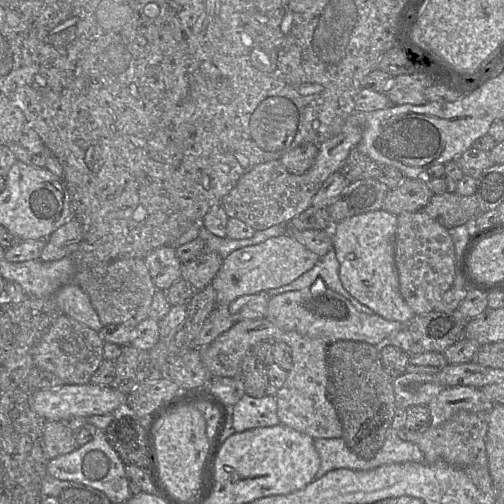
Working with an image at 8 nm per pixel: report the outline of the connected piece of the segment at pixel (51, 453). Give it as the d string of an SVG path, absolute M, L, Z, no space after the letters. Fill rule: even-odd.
M46 421L42 437L43 452L49 460L78 448L75 433L60 421Z

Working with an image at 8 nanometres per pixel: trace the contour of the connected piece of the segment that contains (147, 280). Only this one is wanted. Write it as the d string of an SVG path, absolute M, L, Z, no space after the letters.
M124 258L91 265L78 270L73 282L88 295L102 326L126 324L136 327L149 317L153 296L158 290L152 281L144 259L141 258Z

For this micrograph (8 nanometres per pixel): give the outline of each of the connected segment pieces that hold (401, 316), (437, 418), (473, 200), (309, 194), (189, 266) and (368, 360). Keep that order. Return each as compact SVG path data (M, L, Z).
M379 209L358 214L332 226L333 248L339 261L339 277L343 287L376 314L408 324L416 315L400 292L395 263L394 241L397 215Z
M470 386L445 387L429 403L432 427L448 421L460 411L489 414L494 406L480 388Z
M456 192L434 194L421 209L446 228L471 224L479 214L478 199L475 194L464 196Z
M345 124L339 134L319 144L313 165L302 175L290 173L281 160L256 165L223 197L221 204L227 216L245 222L256 231L288 223L310 207L312 198L323 182L332 173L340 171L350 151L358 145L361 138L360 126Z
M205 252L181 265L181 278L191 283L196 291L208 286L222 266L224 258L216 252Z
M337 340L328 345L328 396L342 425L342 438L358 457L372 459L381 449L396 410L393 379L383 366L376 345Z

